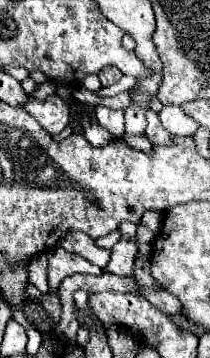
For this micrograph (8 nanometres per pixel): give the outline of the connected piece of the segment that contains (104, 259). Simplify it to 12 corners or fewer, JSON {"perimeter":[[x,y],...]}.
{"perimeter":[[87,239],[87,257],[91,263],[105,269],[111,251]]}

